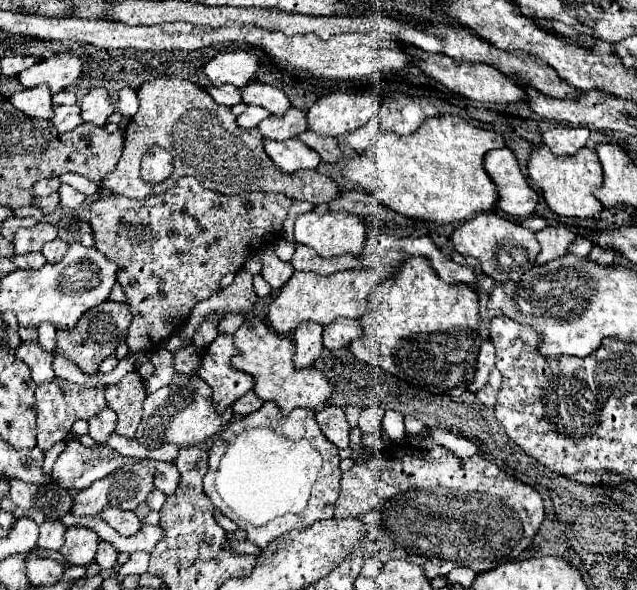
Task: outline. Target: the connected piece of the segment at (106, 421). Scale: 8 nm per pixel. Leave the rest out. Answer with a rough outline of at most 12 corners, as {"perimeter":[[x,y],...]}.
{"perimeter":[[104,407],[88,421],[88,435],[102,445],[114,431],[116,413]]}

